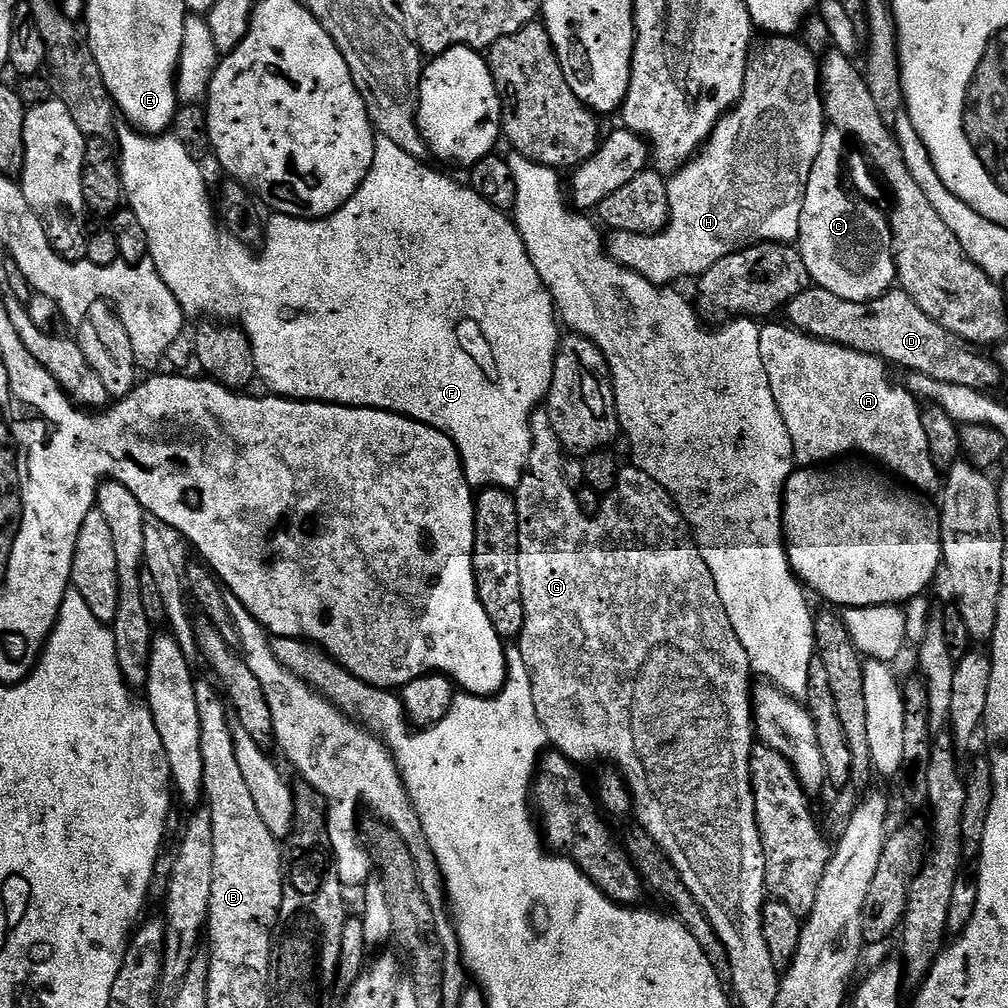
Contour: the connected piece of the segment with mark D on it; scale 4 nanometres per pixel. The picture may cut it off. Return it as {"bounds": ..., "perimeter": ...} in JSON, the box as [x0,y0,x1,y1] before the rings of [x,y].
{"bounds":[782,286,1002,393],"perimeter":[[[815,286],[802,290],[782,309],[787,323],[797,332],[806,332],[816,340],[826,340],[829,344],[841,344],[844,348],[852,348],[855,352],[870,354],[883,360],[889,366],[904,368],[908,372],[921,372],[938,382],[950,382],[950,386],[968,386],[970,390],[991,393],[1002,379],[1000,365],[991,355],[983,356],[981,349],[975,344],[958,338],[948,332],[934,318],[926,315],[912,298],[902,290],[893,290],[874,298],[870,302],[846,302],[846,298],[838,298],[838,294],[830,294],[830,290],[822,290]]]}

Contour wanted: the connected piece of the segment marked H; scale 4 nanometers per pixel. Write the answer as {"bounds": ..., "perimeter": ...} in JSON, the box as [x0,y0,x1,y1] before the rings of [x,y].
{"bounds":[607,35,826,286],"perimeter":[[[769,35],[759,44],[760,41],[751,49],[746,66],[744,93],[736,107],[717,122],[715,130],[708,137],[707,144],[700,149],[699,153],[668,180],[668,199],[674,203],[672,213],[668,216],[668,225],[665,226],[663,232],[657,232],[655,236],[643,236],[633,232],[609,231],[607,233],[608,255],[614,262],[618,262],[621,268],[627,268],[629,272],[646,278],[652,284],[672,286],[675,285],[675,280],[680,280],[683,276],[699,278],[706,270],[710,270],[710,266],[714,266],[714,262],[722,262],[722,258],[741,252],[743,248],[749,248],[755,244],[792,244],[799,241],[802,202],[806,198],[806,182],[810,182],[810,170],[814,166],[814,158],[818,158],[818,150],[822,150],[822,138],[826,127],[824,97],[820,94],[820,66],[817,57],[799,39]]]}

